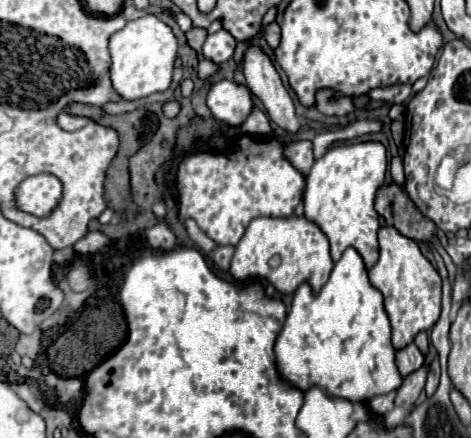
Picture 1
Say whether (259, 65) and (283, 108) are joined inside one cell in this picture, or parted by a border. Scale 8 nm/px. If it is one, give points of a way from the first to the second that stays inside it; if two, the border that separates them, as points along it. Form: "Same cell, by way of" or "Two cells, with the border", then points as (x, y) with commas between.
Same cell, by way of (260, 81)

